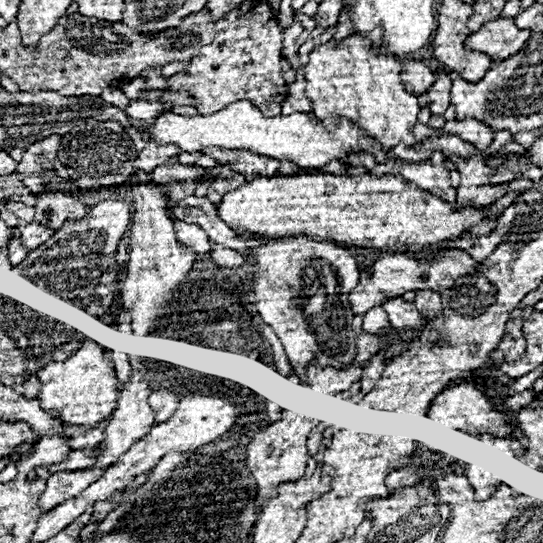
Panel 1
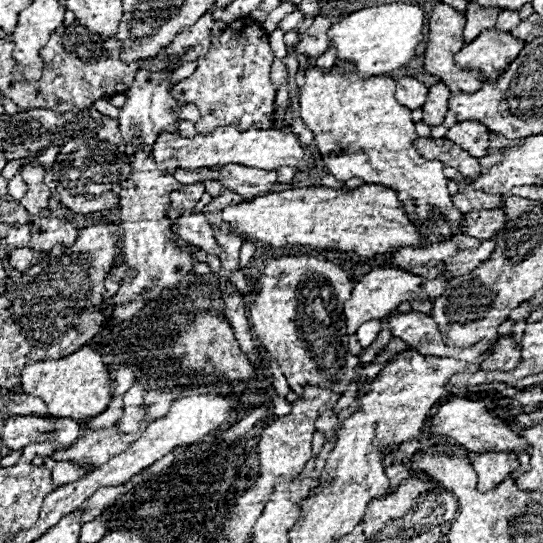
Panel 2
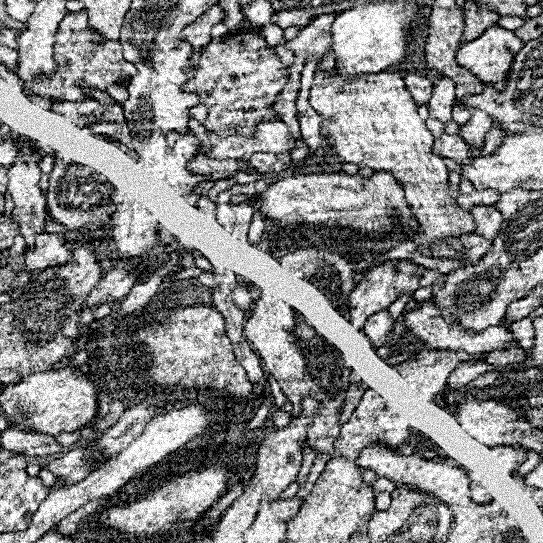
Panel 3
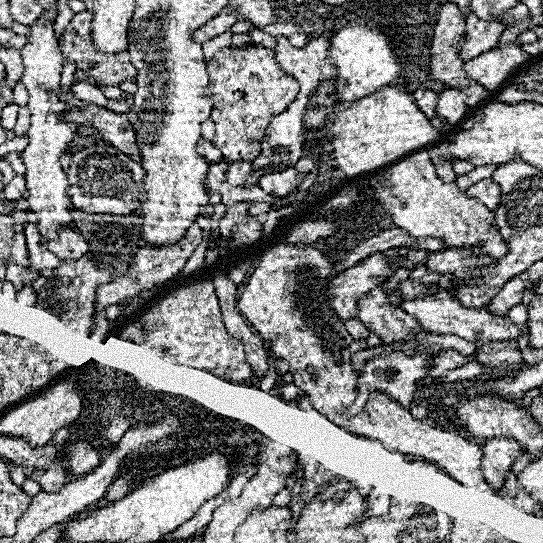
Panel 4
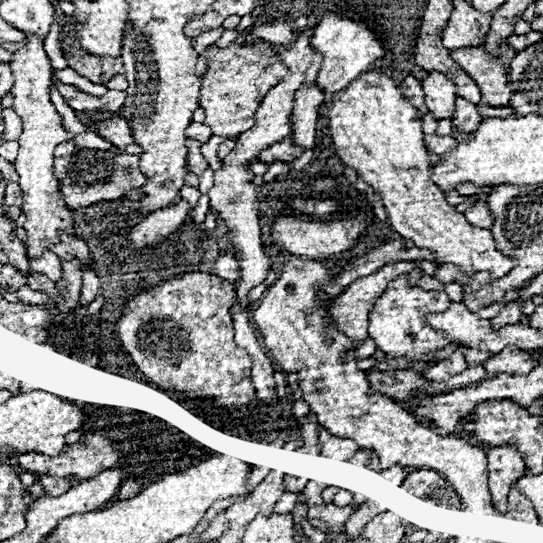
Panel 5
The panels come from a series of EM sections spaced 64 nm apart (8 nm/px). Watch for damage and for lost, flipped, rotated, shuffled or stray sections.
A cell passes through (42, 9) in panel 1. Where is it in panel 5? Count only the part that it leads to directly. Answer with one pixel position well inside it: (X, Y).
(43, 131)

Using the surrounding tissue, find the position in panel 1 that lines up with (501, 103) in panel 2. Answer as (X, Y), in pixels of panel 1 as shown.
(503, 98)

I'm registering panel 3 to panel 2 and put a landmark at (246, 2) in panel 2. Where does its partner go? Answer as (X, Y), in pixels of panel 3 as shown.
(248, 0)

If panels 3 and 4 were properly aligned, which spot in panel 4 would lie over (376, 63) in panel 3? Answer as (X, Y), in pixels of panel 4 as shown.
(384, 75)

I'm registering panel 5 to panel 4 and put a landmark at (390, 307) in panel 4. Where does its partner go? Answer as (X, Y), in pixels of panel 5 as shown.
(398, 318)

